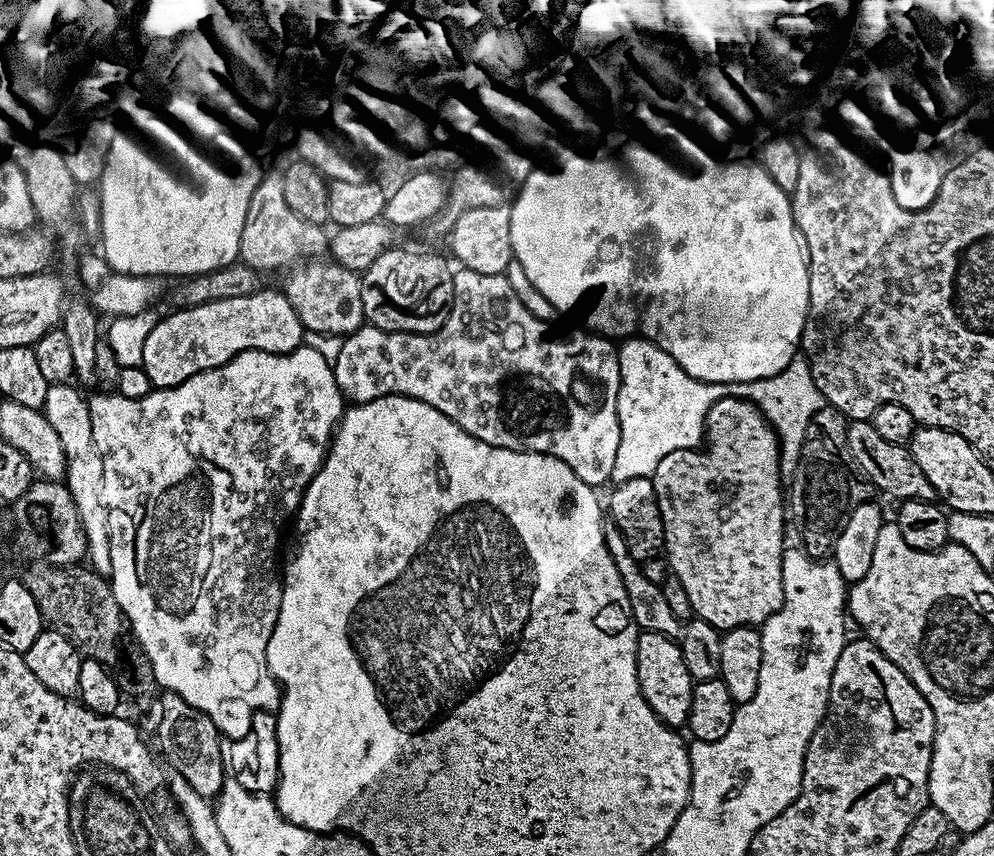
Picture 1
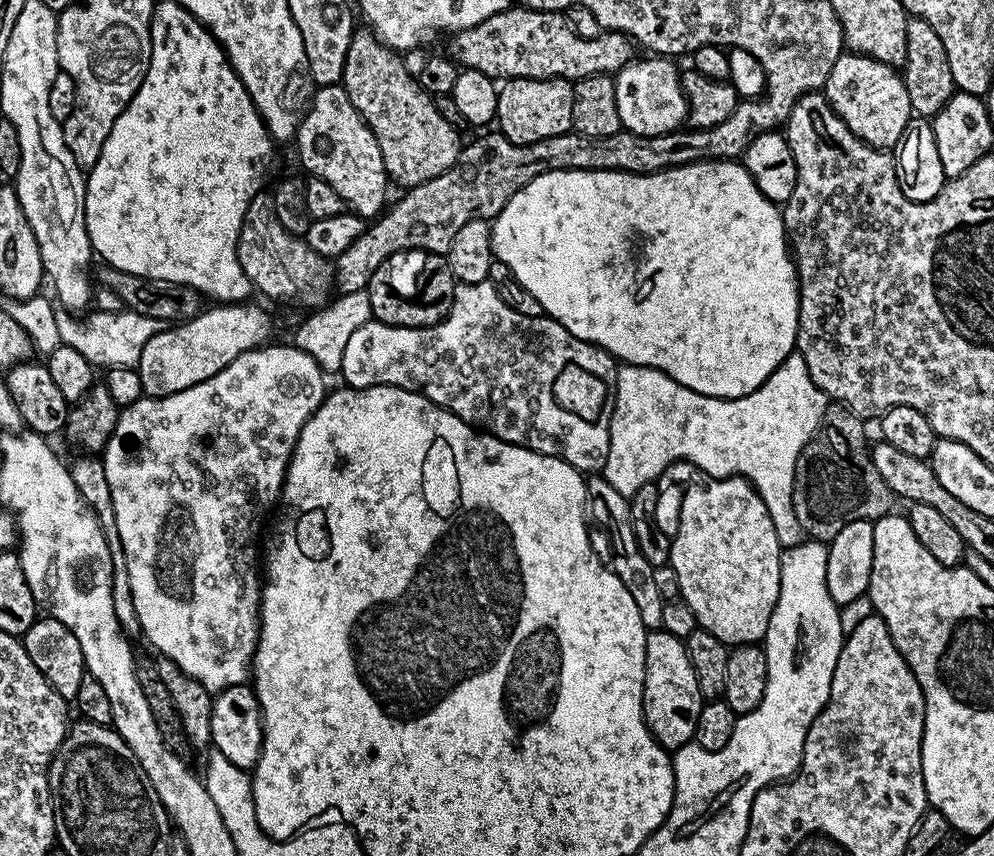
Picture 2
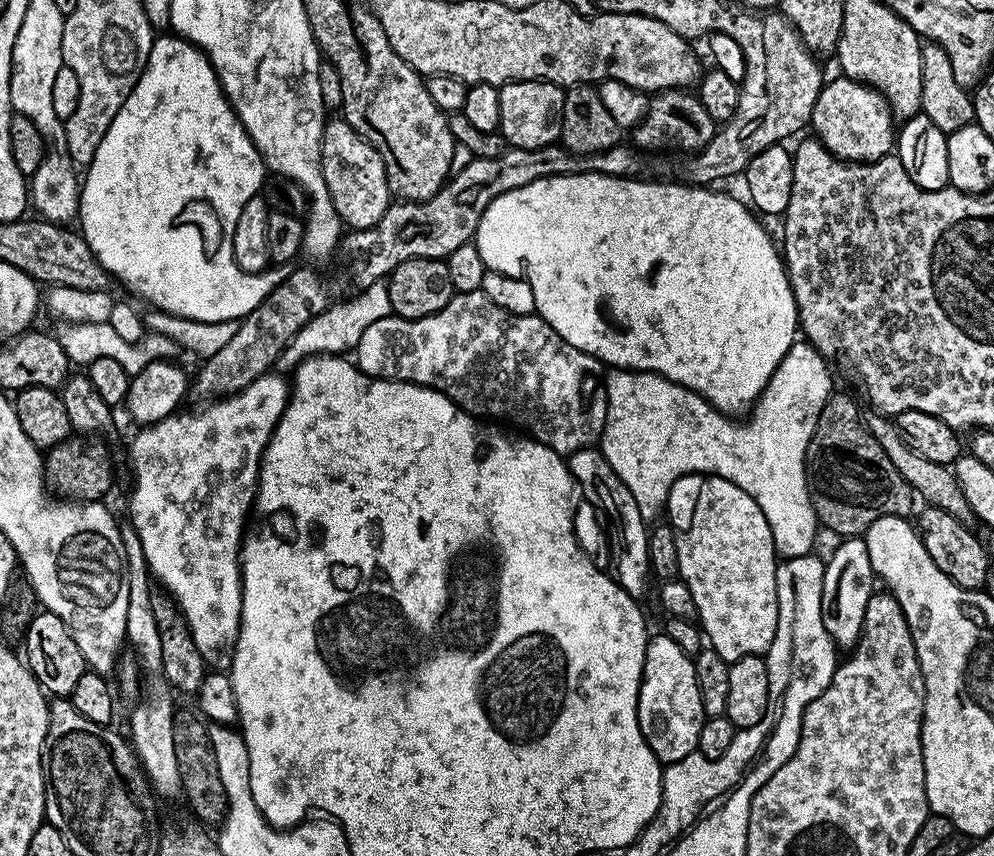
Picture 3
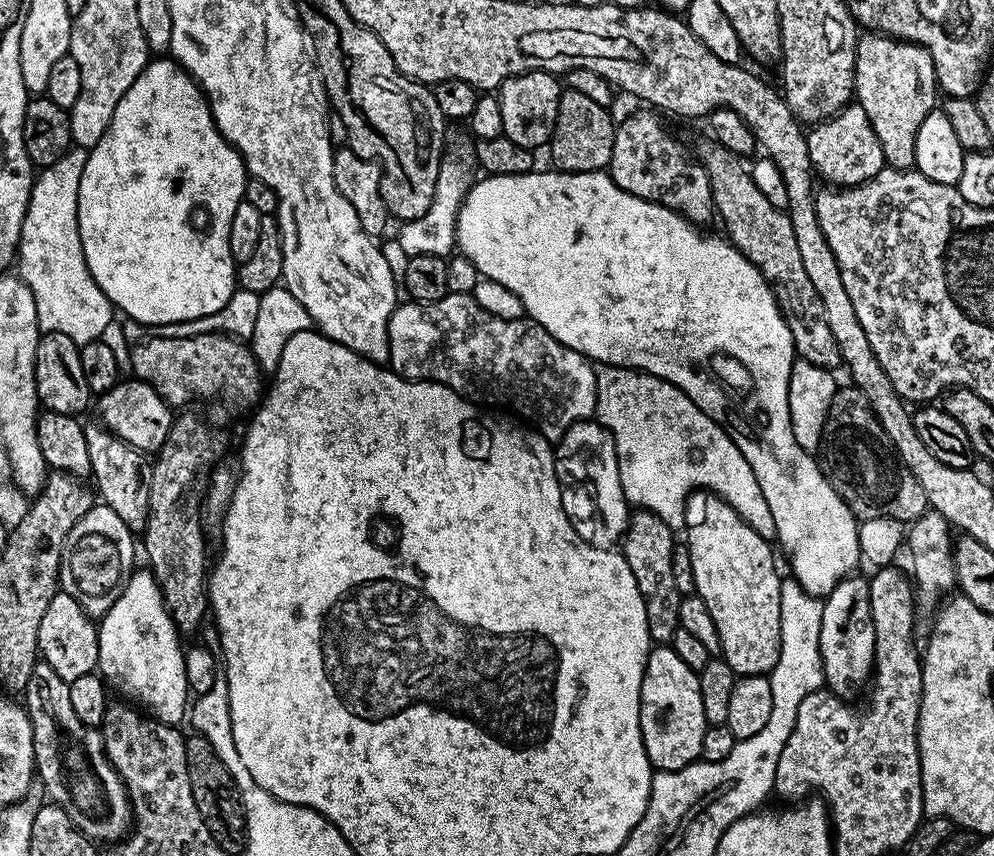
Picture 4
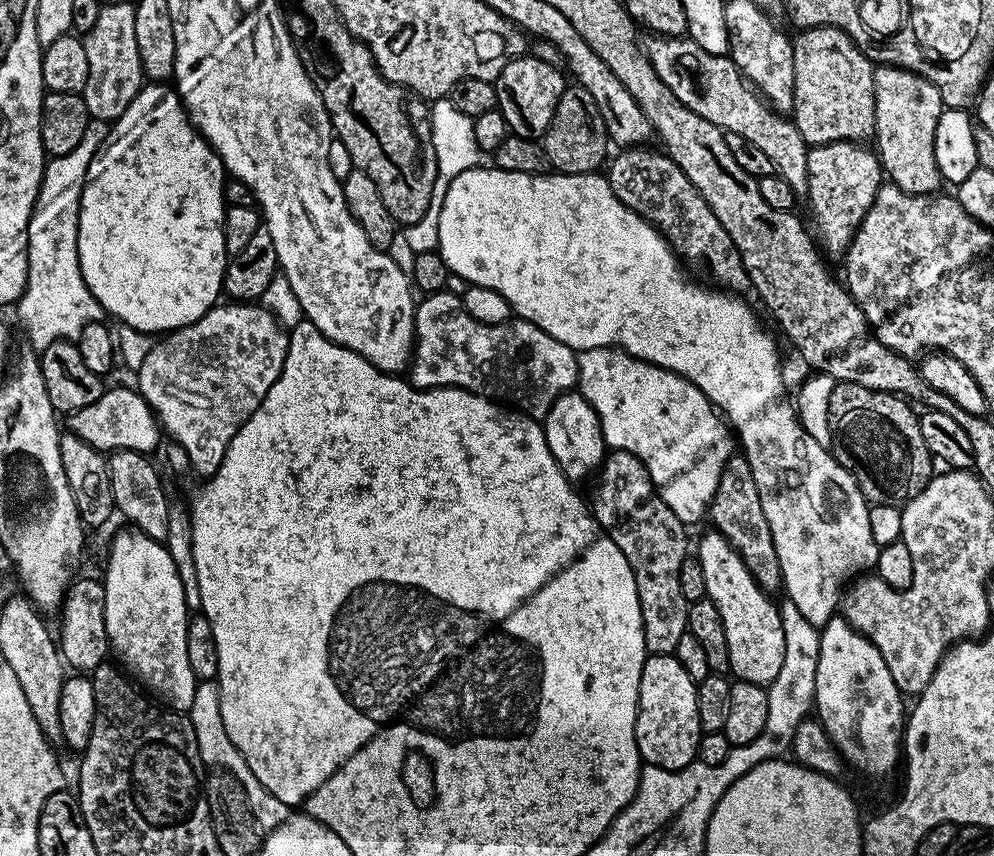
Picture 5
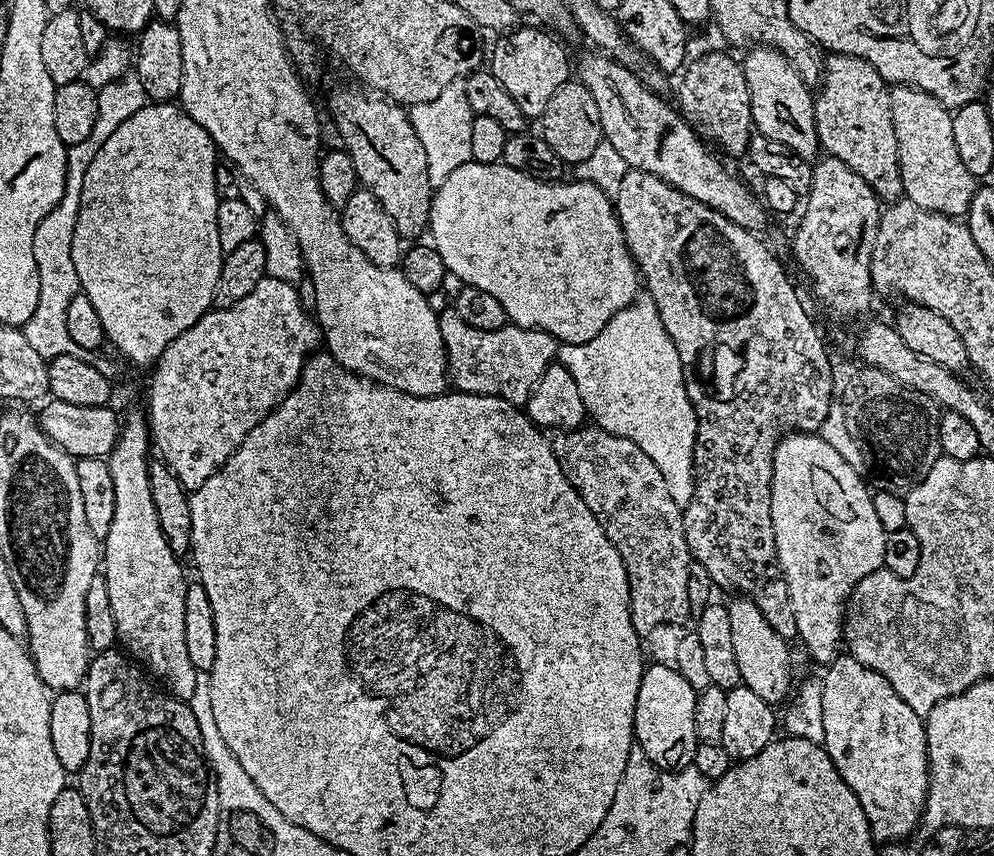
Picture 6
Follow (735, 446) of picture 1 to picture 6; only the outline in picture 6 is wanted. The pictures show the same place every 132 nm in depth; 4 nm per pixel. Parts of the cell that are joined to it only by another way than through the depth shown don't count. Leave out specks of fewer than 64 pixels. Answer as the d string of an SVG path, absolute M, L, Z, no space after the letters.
M743 598L729 600L732 601L727 601L726 607L730 614L730 634L734 641L734 655L741 681L767 704L783 705L794 688L792 660L788 657L789 641L782 639L774 630L774 626L770 626L770 622L762 618L762 610L758 610L754 602Z

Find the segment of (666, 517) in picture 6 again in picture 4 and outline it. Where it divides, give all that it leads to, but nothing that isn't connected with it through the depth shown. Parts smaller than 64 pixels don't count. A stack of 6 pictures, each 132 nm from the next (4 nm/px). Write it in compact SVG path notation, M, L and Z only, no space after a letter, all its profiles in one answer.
M636 510L628 517L628 528L622 537L622 554L638 582L638 590L646 606L646 626L653 642L660 646L671 645L674 634L680 629L680 601L678 585L674 582L674 550L678 540L674 529L666 526L658 514Z

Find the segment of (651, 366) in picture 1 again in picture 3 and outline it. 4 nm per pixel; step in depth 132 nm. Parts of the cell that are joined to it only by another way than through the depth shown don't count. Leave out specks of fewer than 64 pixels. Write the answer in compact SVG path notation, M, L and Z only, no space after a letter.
M803 338L797 339L794 347L786 350L782 362L768 379L764 393L756 399L747 417L748 424L735 424L731 415L713 408L709 400L656 372L611 369L604 377L608 405L604 433L600 436L598 447L606 462L614 466L614 474L622 478L622 486L634 494L634 502L638 502L638 510L645 522L652 522L659 514L672 487L683 476L691 472L704 472L700 474L721 476L726 478L726 482L734 482L734 486L742 486L742 490L746 490L746 494L758 502L762 514L766 514L766 522L770 522L770 534L774 538L777 557L785 560L802 558L815 549L812 547L816 544L818 529L816 511L810 499L808 476L804 473L804 455L822 414L822 406L826 406L828 397L834 392L832 376L824 360L827 360L825 353L820 349Z

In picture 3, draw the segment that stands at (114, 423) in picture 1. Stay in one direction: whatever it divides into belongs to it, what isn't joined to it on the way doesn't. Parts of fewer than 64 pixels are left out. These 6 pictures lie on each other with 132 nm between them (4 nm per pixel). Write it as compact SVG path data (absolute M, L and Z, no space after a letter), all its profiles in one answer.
M265 374L250 386L233 396L214 400L203 405L201 412L177 411L171 416L139 429L140 433L132 440L128 448L128 460L132 463L132 493L128 496L128 516L130 527L137 531L141 539L142 550L149 573L165 584L167 595L176 602L176 607L184 616L190 634L194 638L194 646L198 646L198 654L204 656L205 665L212 670L228 670L232 666L232 652L236 649L236 639L240 633L240 615L242 614L242 582L240 581L240 546L244 543L246 525L250 520L256 502L256 484L260 481L260 459L264 456L266 446L282 418L288 405L290 384L283 375Z

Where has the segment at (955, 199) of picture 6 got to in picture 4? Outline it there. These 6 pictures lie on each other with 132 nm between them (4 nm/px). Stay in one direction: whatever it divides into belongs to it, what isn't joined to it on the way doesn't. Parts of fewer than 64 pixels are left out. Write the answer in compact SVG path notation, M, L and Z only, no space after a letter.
M864 34L856 42L855 99L866 110L878 142L882 142L884 163L890 168L911 169L916 163L914 142L918 126L937 107L936 67L922 46L883 34Z

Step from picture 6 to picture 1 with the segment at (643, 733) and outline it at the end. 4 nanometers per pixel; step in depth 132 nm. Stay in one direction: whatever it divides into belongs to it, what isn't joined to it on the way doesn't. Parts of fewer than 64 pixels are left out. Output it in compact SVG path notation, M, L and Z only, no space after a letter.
M641 631L636 638L636 677L638 686L657 718L670 728L687 725L692 685L690 670L682 662L682 650L673 637Z

